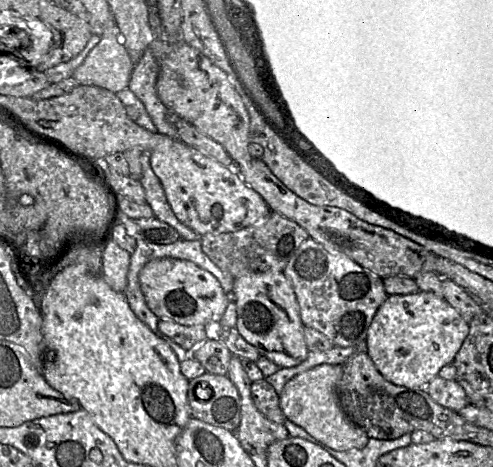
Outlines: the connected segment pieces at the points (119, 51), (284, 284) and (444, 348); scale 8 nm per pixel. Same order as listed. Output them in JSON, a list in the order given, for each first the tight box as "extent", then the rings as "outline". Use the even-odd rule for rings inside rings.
[{"extent":[72,33,134,94],"outline":[[[104,33],[97,46],[72,75],[80,85],[96,86],[114,94],[127,89],[134,64],[118,33]]]},{"extent":[234,271,308,368],"outline":[[[279,271],[250,273],[234,279],[237,321],[235,328],[279,368],[290,368],[303,362],[308,355],[304,339],[304,324],[295,292],[285,274]]]},{"extent":[364,291,470,388],"outline":[[[422,291],[409,295],[390,295],[371,322],[364,351],[389,382],[407,388],[426,388],[442,367],[452,364],[469,332],[470,324],[443,297]]]}]

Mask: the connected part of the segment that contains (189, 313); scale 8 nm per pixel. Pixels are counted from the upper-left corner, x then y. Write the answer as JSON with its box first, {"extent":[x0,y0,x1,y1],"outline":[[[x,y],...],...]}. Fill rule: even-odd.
{"extent":[139,259,229,325],"outline":[[[153,259],[140,270],[139,282],[146,304],[156,316],[182,325],[219,323],[229,303],[216,277],[188,260]]]}

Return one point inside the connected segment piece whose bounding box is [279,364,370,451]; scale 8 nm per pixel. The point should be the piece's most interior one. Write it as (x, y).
(309, 399)

